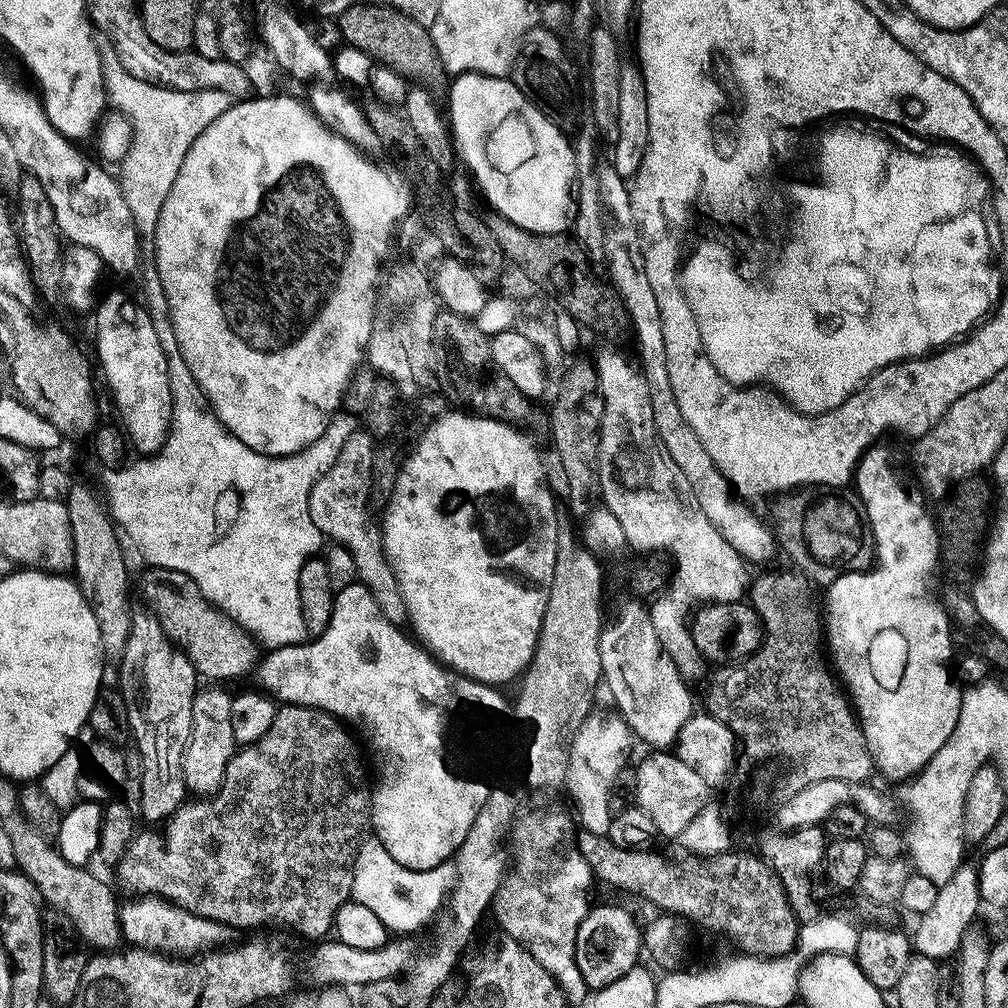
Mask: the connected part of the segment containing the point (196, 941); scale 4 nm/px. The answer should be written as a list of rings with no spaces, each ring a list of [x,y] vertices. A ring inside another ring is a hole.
[[[146,896],[133,899],[120,909],[120,927],[123,939],[133,947],[144,951],[158,952],[161,955],[188,956],[204,945],[207,934],[218,932],[220,926],[212,920],[198,918],[184,908],[161,900],[159,896]]]

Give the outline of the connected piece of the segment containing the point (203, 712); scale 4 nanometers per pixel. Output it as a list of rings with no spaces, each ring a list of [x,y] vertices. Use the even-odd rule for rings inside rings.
[[[201,691],[192,710],[192,737],[184,755],[184,777],[188,791],[196,798],[211,798],[224,784],[228,763],[236,757],[238,745],[230,723],[233,697],[224,692]]]

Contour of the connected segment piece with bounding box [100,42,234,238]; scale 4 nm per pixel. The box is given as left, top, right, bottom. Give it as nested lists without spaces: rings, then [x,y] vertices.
[[[111,42],[100,44],[100,57],[104,60],[104,82],[108,86],[111,107],[128,116],[134,126],[132,149],[118,168],[121,192],[130,206],[140,236],[151,237],[160,221],[162,206],[166,206],[166,198],[170,198],[170,190],[174,190],[174,182],[178,182],[178,174],[182,174],[186,154],[190,154],[194,142],[198,142],[198,138],[202,138],[202,134],[206,134],[206,130],[210,130],[210,126],[214,126],[214,122],[218,122],[222,114],[231,110],[234,100],[225,92],[175,92],[169,88],[162,88],[159,84],[142,82],[124,69],[120,56]]]

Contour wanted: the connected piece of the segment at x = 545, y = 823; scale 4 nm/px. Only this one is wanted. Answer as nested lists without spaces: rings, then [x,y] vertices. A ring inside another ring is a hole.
[[[552,808],[549,812],[544,812],[528,829],[517,827],[514,832],[514,840],[516,836],[516,852],[514,848],[514,859],[510,864],[510,874],[504,877],[504,884],[500,887],[500,893],[496,895],[496,903],[494,905],[494,916],[496,912],[496,920],[501,924],[503,935],[514,938],[522,946],[526,946],[526,950],[530,950],[530,954],[534,954],[534,958],[538,958],[538,962],[542,962],[542,966],[546,966],[546,970],[550,970],[552,977],[558,982],[558,986],[563,992],[565,992],[569,998],[569,1001],[573,1005],[580,1004],[587,996],[590,996],[590,989],[586,978],[582,978],[582,970],[578,966],[576,961],[576,943],[578,942],[578,932],[582,930],[582,924],[586,922],[590,911],[590,903],[584,895],[591,890],[592,884],[594,885],[594,877],[591,870],[591,866],[586,862],[586,858],[582,856],[582,850],[579,849],[577,844],[578,824],[568,812],[563,812],[560,808]]]

